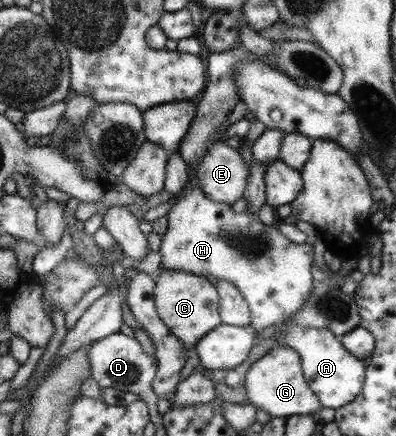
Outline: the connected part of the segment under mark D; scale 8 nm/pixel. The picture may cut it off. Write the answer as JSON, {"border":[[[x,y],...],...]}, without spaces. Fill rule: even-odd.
{"border":[[[117,331],[93,342],[87,352],[90,359],[90,376],[101,389],[113,388],[137,395],[141,402],[151,406],[151,420],[155,420],[157,396],[153,394],[150,384],[156,373],[156,360],[143,352],[137,339]]]}

